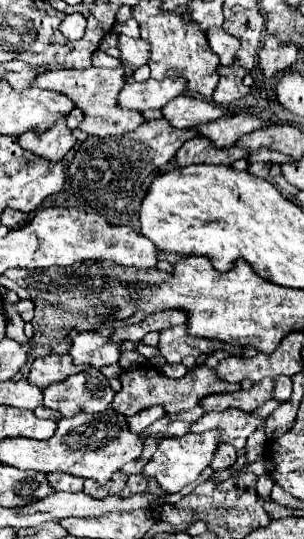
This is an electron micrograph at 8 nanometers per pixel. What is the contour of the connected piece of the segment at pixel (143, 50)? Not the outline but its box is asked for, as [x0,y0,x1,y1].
[118,34,152,78]

